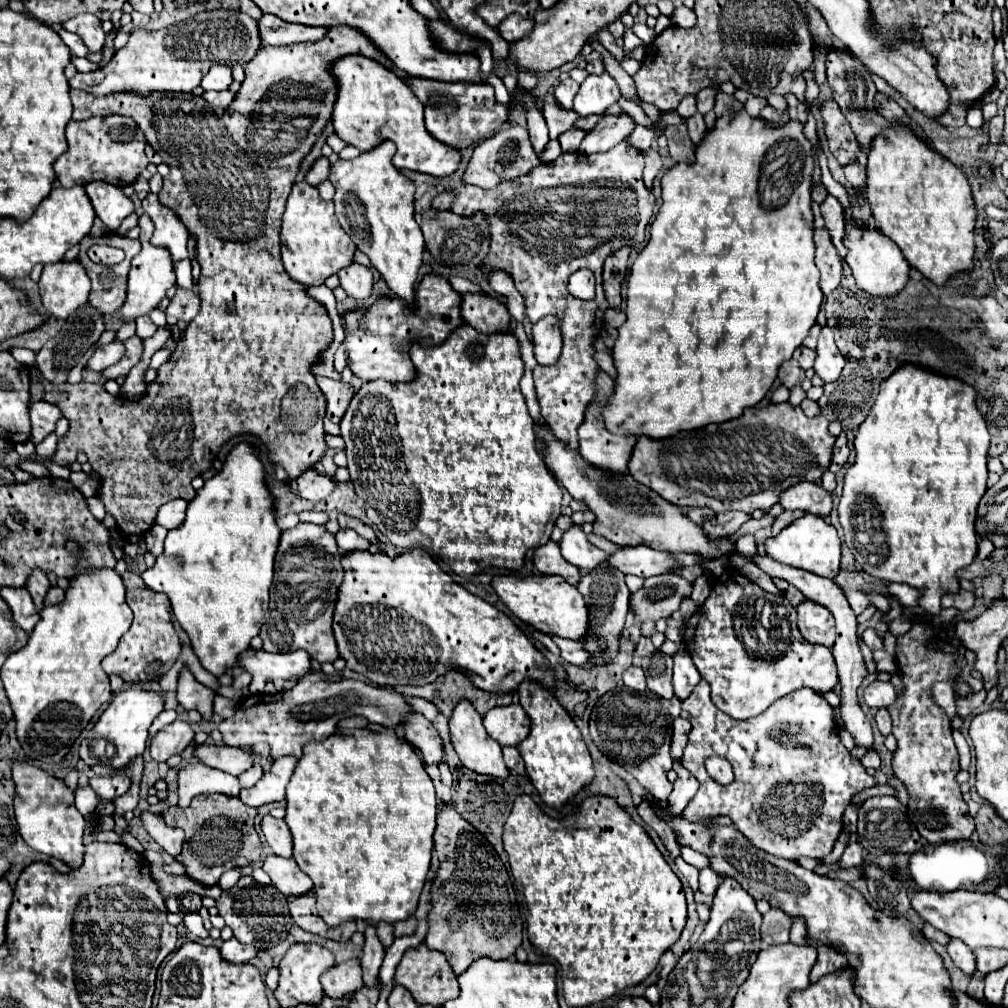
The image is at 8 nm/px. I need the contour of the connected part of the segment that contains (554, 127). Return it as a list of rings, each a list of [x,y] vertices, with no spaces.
[[[544,94],[542,108],[544,108],[546,124],[550,128],[550,140],[556,140],[562,132],[570,130],[570,126],[578,120],[578,114],[574,110],[558,110],[558,106],[554,106],[552,94]]]

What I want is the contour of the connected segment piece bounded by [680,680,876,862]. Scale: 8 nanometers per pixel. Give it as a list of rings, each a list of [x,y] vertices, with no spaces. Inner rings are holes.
[[[700,680],[692,694],[682,702],[682,708],[690,714],[692,730],[680,762],[700,782],[696,796],[690,800],[682,815],[691,822],[710,822],[716,816],[724,816],[726,814],[724,808],[734,804],[744,788],[744,816],[740,820],[734,820],[734,826],[738,826],[742,834],[748,834],[754,846],[760,846],[762,850],[774,856],[782,856],[792,862],[796,862],[802,856],[810,858],[828,856],[842,832],[842,816],[848,804],[852,802],[852,796],[866,788],[876,786],[876,778],[868,776],[862,762],[858,758],[852,758],[852,754],[840,742],[832,706],[824,700],[824,696],[816,694],[810,688],[802,688],[796,690],[794,694],[778,698],[776,702],[770,704],[768,710],[754,718],[734,720],[712,704],[710,686],[704,680]],[[712,754],[724,756],[732,764],[734,768],[732,784],[720,786],[706,774],[704,760]]]

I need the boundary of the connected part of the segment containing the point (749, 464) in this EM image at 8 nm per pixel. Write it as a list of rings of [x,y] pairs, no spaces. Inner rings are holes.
[[[770,404],[766,408],[746,408],[736,420],[724,424],[710,424],[696,432],[686,432],[670,440],[650,440],[638,438],[632,458],[628,462],[628,472],[634,480],[650,486],[668,502],[680,508],[712,508],[714,512],[744,510],[752,514],[754,510],[768,512],[780,498],[780,494],[802,482],[820,482],[822,474],[832,462],[832,446],[836,438],[828,432],[828,420],[824,416],[808,418],[800,406],[792,404]]]

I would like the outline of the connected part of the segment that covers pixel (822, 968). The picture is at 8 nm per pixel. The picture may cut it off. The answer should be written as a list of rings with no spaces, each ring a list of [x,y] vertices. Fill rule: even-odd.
[[[818,946],[818,960],[810,972],[810,982],[818,982],[822,976],[844,970],[846,968],[846,956],[830,946]]]

